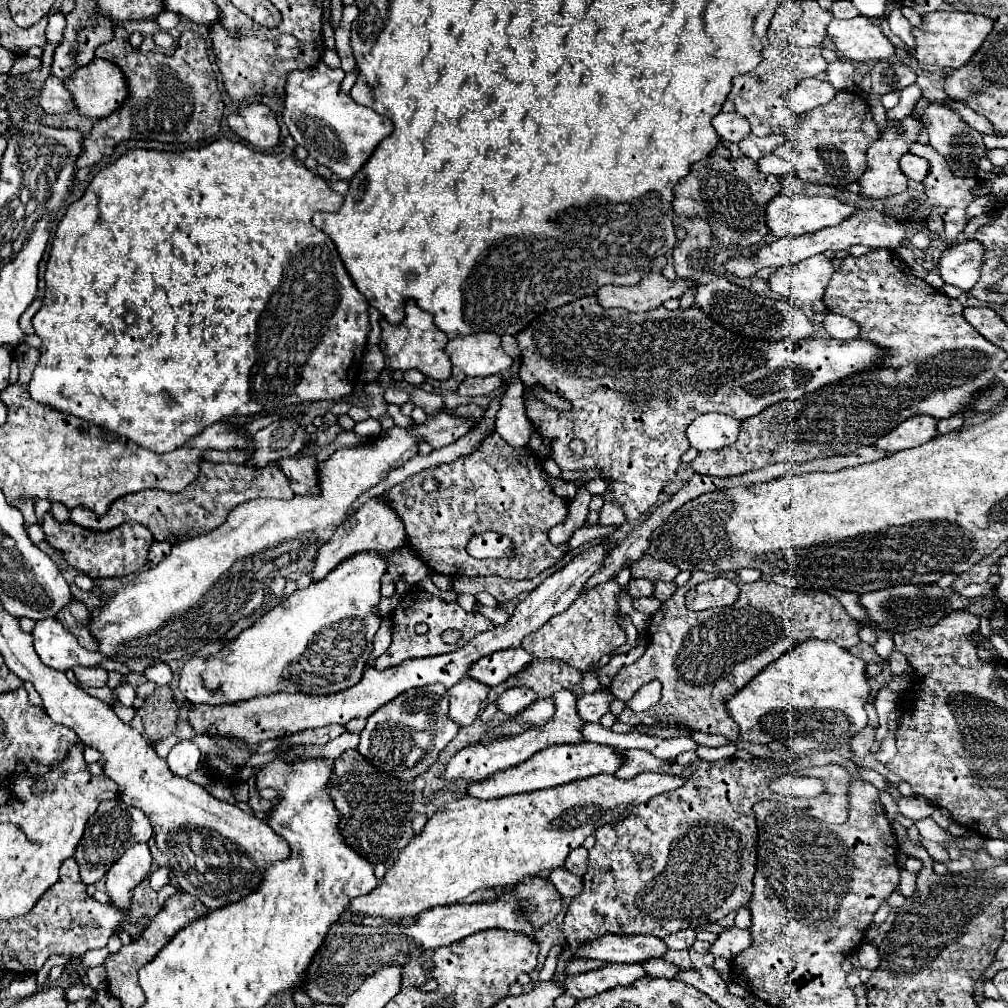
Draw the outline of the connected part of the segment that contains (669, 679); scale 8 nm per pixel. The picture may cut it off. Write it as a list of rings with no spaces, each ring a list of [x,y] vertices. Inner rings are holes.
[[[694,571],[690,581],[684,587],[678,587],[676,593],[662,603],[662,607],[652,615],[648,633],[650,633],[650,641],[648,641],[648,649],[646,653],[632,665],[622,667],[618,671],[618,675],[612,679],[610,683],[610,693],[616,699],[630,699],[632,693],[636,693],[644,683],[658,679],[662,683],[662,699],[658,701],[658,705],[650,707],[648,711],[642,713],[634,713],[632,709],[624,707],[624,711],[616,717],[618,723],[626,723],[626,725],[656,725],[656,723],[676,723],[694,731],[702,731],[702,733],[718,733],[724,735],[730,741],[738,739],[738,723],[734,723],[734,719],[730,717],[730,713],[726,713],[726,703],[730,701],[730,697],[740,691],[756,673],[760,673],[766,665],[770,665],[772,661],[776,661],[782,653],[786,653],[792,645],[802,643],[806,639],[826,639],[826,641],[834,641],[844,649],[850,649],[854,645],[860,643],[858,637],[858,629],[860,623],[854,621],[846,609],[842,607],[842,603],[824,593],[824,591],[806,591],[806,589],[790,589],[784,585],[778,585],[774,581],[754,581],[754,583],[742,583],[738,575],[734,575],[734,583],[740,587],[740,597],[736,603],[728,605],[728,607],[718,607],[718,609],[706,609],[706,611],[690,611],[686,607],[684,595],[690,587],[712,579],[712,577],[732,577],[730,573],[704,573],[704,571]]]

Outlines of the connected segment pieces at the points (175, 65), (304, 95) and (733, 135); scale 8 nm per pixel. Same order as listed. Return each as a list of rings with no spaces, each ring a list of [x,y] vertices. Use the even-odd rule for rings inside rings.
[[[124,27],[114,29],[112,41],[104,43],[96,53],[96,57],[104,57],[122,67],[124,75],[130,77],[132,87],[132,107],[130,115],[110,115],[100,119],[88,137],[84,137],[82,153],[76,159],[76,167],[88,167],[98,163],[100,159],[112,155],[116,143],[124,139],[156,139],[166,143],[194,143],[200,139],[208,139],[218,133],[224,103],[216,85],[216,75],[208,59],[208,49],[200,33],[184,31],[182,43],[178,45],[178,55],[162,55],[156,51],[142,53],[134,49],[128,41],[128,33]]]
[[[322,61],[314,69],[290,73],[282,117],[294,141],[306,147],[310,157],[326,165],[338,179],[350,181],[372,157],[378,141],[394,131],[394,123],[368,107],[360,107],[350,95],[344,95],[340,91],[342,79],[342,69],[330,69]]]
[[[718,113],[712,119],[712,125],[716,129],[716,133],[724,139],[724,141],[732,141],[738,143],[744,137],[750,135],[750,125],[744,117],[740,117],[738,113]]]

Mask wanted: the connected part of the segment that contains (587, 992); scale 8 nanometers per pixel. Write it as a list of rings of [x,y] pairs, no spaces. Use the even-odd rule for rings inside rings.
[[[610,963],[598,971],[578,973],[572,977],[566,973],[554,973],[552,979],[562,985],[566,995],[584,999],[584,997],[594,997],[616,985],[632,985],[636,979],[640,979],[644,975],[646,975],[646,971],[636,963],[628,963],[628,965]]]

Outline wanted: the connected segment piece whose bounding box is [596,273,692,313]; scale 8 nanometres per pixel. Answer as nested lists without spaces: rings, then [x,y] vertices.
[[[648,273],[642,277],[642,281],[630,287],[604,285],[596,291],[596,299],[604,309],[620,307],[632,313],[644,313],[654,307],[660,307],[672,297],[680,297],[690,285],[692,283],[682,279],[668,281],[660,273]]]

